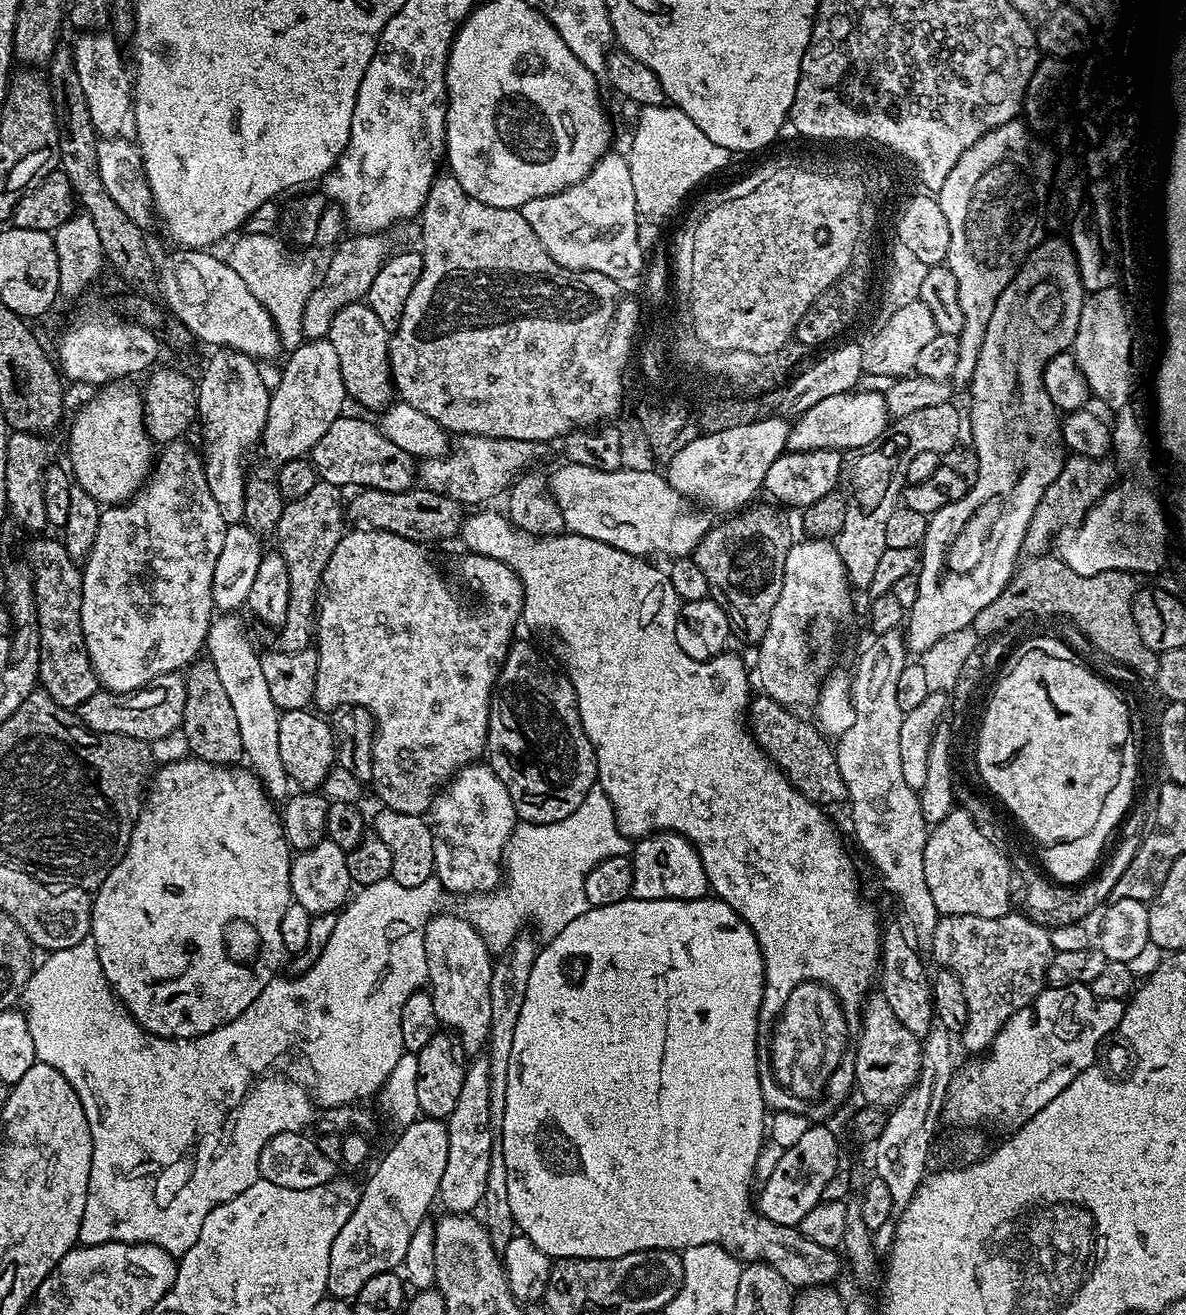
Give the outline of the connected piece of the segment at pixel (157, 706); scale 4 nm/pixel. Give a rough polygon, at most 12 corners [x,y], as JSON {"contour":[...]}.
{"contour":[[183,679],[141,692],[98,690],[78,719],[151,742],[181,727]]}

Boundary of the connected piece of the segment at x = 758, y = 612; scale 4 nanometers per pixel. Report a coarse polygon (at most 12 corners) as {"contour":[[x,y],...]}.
{"contour":[[770,508],[713,523],[694,559],[759,642],[790,537]]}

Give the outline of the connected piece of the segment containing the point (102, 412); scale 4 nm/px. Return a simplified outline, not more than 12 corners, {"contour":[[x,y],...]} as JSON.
{"contour":[[99,389],[68,432],[75,487],[101,506],[144,487],[154,443],[141,393]]}

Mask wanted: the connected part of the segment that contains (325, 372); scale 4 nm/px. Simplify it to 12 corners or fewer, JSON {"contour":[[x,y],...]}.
{"contour":[[329,340],[289,351],[259,441],[307,457],[345,411]]}

